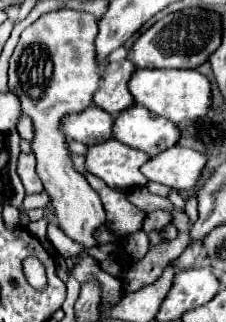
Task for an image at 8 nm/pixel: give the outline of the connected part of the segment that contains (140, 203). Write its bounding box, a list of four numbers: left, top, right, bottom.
[128,187,176,213]

